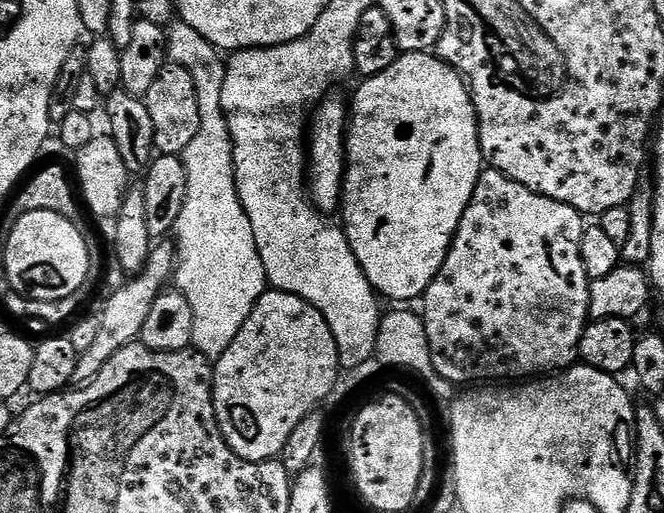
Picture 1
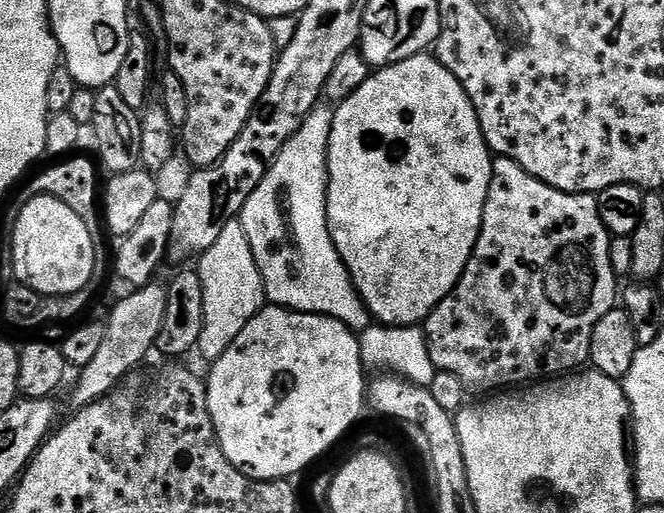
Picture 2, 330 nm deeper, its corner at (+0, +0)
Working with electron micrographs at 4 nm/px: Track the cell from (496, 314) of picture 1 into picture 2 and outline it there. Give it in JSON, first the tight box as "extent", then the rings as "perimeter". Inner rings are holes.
{"extent":[422,156,618,390],"perimeter":[[[496,156],[492,161],[492,177],[490,190],[486,194],[486,206],[482,214],[482,226],[478,234],[478,242],[470,254],[470,262],[466,262],[466,270],[456,284],[456,288],[447,298],[428,315],[422,329],[427,336],[430,358],[433,366],[441,373],[449,372],[457,376],[464,384],[472,388],[492,388],[488,390],[504,390],[509,386],[524,386],[541,378],[556,378],[561,374],[571,373],[589,363],[590,338],[594,334],[594,326],[602,322],[602,318],[611,308],[617,307],[618,277],[614,274],[614,266],[610,266],[610,246],[612,236],[606,230],[602,218],[598,214],[598,202],[595,195],[563,192],[538,178],[534,178],[518,162],[505,156]]]}

